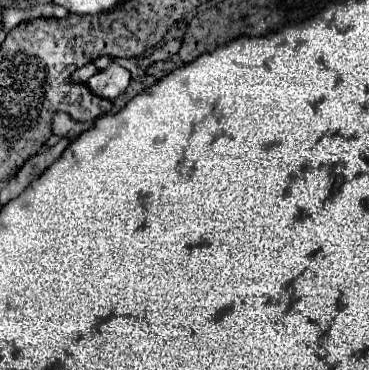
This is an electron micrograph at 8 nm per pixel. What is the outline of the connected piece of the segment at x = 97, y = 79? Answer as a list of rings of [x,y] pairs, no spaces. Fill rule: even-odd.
[[[110,64],[102,68],[98,74],[94,74],[86,84],[96,96],[114,100],[118,94],[126,90],[128,82],[130,82],[130,72],[118,64]]]

